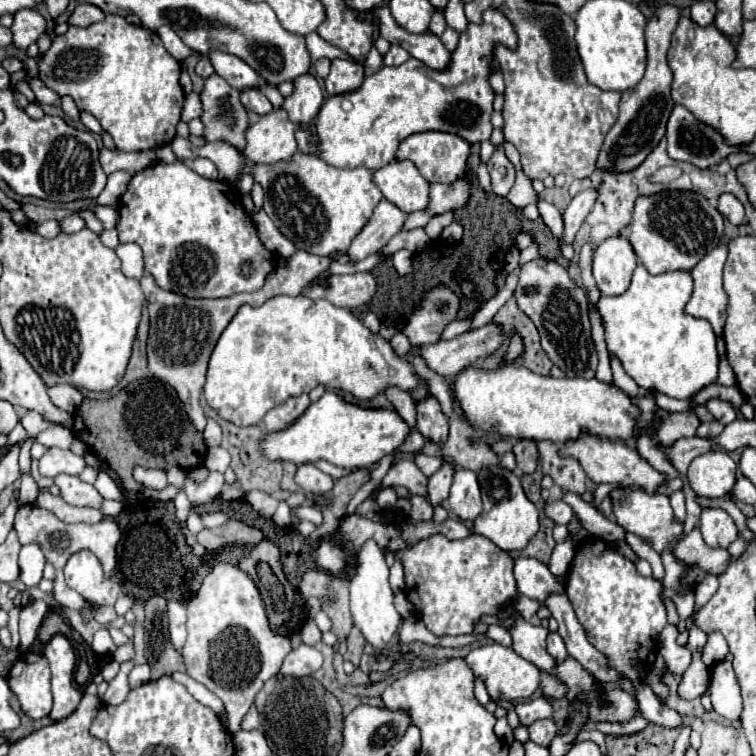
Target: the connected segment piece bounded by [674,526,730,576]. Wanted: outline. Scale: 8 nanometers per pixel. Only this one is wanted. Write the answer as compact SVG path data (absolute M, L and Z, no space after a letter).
M698 526L684 536L684 540L676 546L674 554L676 554L678 560L682 560L682 562L686 562L690 566L696 564L700 570L704 570L706 574L714 574L714 576L720 576L730 566L728 550L710 548L702 540L702 534L700 534Z

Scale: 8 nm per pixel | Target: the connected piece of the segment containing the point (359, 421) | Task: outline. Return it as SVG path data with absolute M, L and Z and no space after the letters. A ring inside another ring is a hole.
M328 390L318 402L310 404L294 424L278 432L268 432L260 440L260 450L268 462L292 462L298 466L328 460L342 468L370 468L382 460L382 456L396 450L408 432L408 424L394 410L360 408L344 402L336 392Z

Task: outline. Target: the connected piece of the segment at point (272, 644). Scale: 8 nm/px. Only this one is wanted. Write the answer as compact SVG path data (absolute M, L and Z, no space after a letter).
M216 562L186 608L188 638L182 656L188 674L224 702L230 724L228 730L234 734L240 730L240 722L262 684L280 672L282 660L290 652L290 642L270 630L256 584L246 572L232 564Z

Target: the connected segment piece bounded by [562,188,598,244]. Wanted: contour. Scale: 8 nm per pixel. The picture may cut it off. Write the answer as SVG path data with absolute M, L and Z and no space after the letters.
M594 188L582 190L572 198L572 202L564 212L564 236L562 236L564 242L570 244L574 240L574 234L580 230L584 218L590 214L596 198L598 198L598 192L594 192Z

